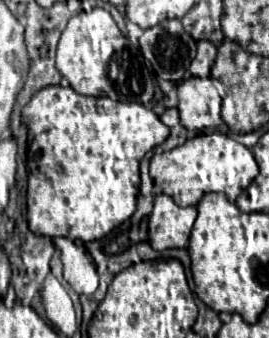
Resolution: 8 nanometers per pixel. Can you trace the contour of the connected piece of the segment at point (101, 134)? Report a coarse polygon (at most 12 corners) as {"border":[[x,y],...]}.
{"border":[[47,86],[23,108],[29,228],[99,240],[169,138],[143,104]]}

